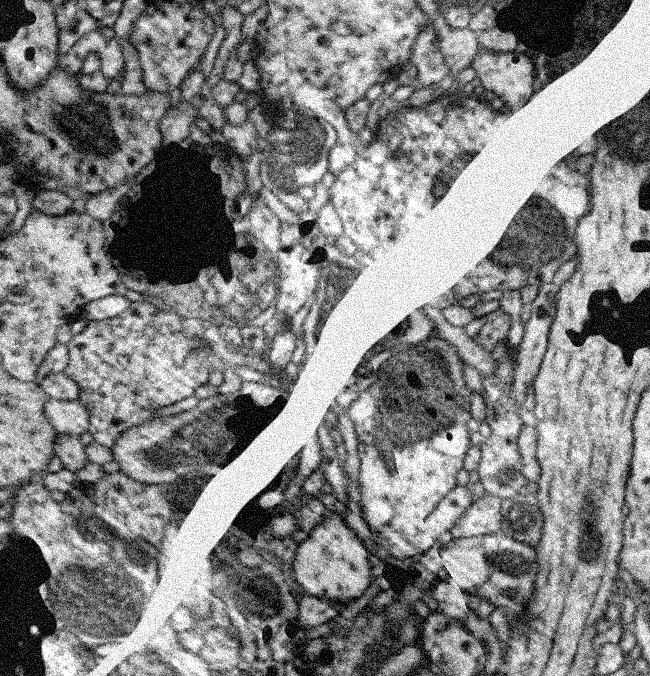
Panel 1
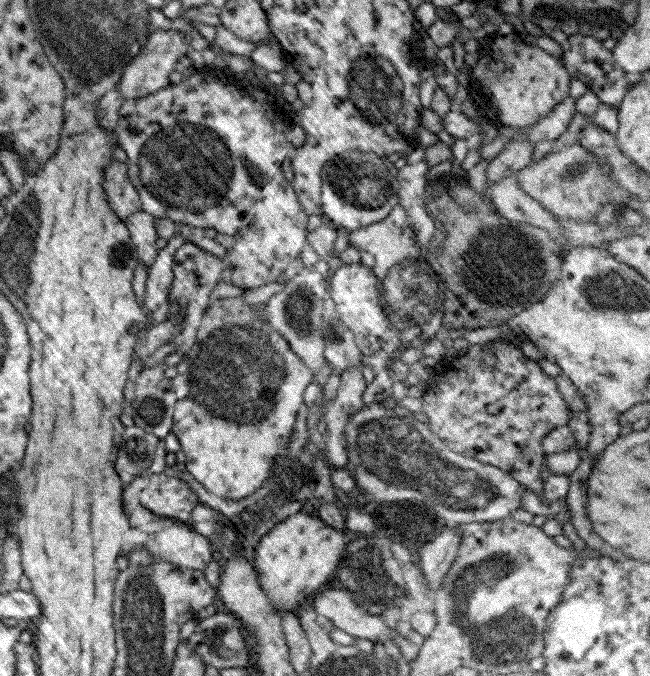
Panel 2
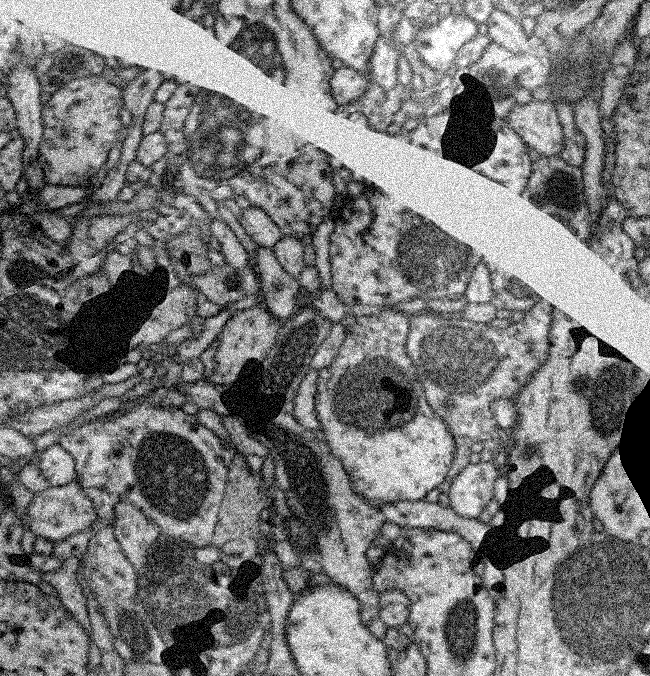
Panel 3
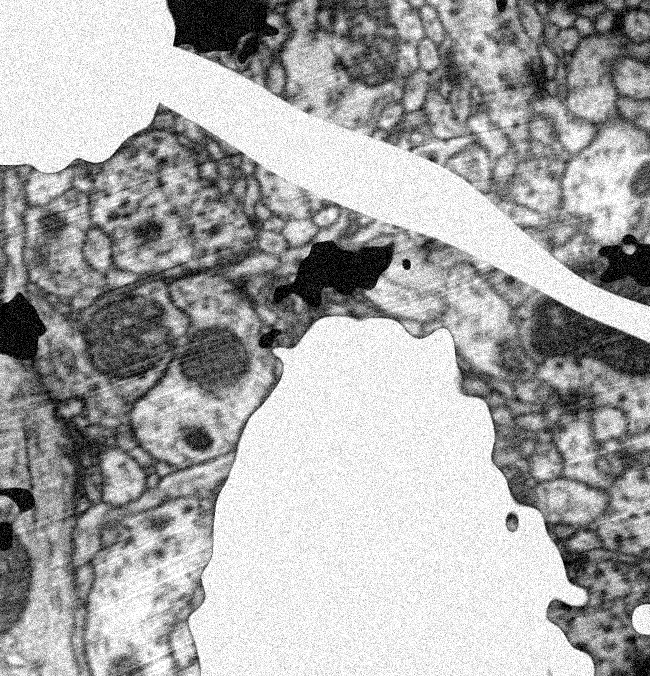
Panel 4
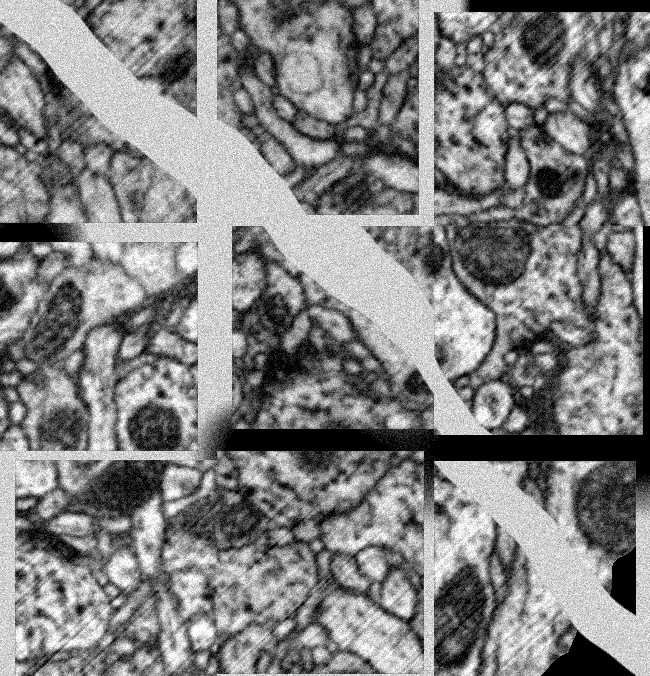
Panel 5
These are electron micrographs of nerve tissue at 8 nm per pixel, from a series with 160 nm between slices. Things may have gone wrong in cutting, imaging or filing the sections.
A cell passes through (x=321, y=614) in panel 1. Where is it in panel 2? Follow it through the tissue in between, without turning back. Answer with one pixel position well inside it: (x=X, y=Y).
(x=335, y=606)

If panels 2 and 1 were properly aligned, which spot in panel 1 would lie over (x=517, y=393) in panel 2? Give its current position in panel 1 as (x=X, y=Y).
(x=117, y=356)

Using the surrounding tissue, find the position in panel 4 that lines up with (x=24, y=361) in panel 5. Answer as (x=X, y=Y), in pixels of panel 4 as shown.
(x=545, y=394)

